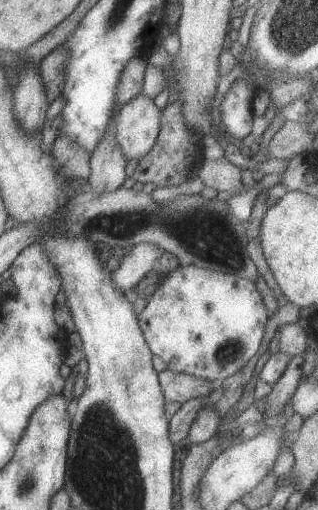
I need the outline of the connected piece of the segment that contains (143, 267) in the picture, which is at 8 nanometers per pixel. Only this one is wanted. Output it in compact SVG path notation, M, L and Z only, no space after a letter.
M140 242L120 261L119 267L111 273L115 286L128 297L136 297L132 287L156 265L162 251L156 244Z

